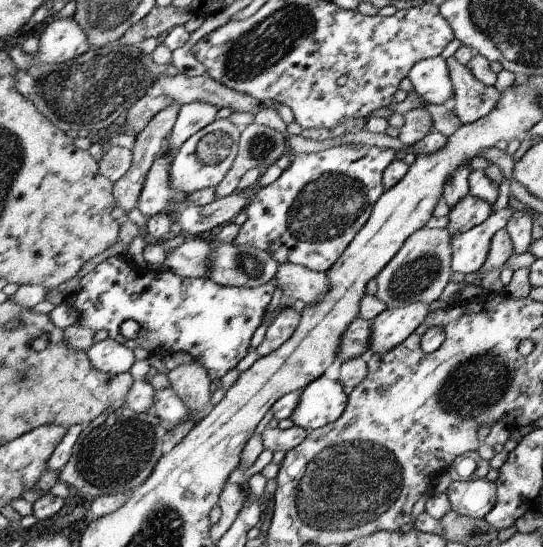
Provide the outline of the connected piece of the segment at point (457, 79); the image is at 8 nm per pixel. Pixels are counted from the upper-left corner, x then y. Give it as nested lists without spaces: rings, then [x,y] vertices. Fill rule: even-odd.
[[[454,56],[447,58],[447,67],[454,89],[451,106],[459,125],[476,122],[499,106],[502,91],[480,82],[470,69],[460,64]]]

